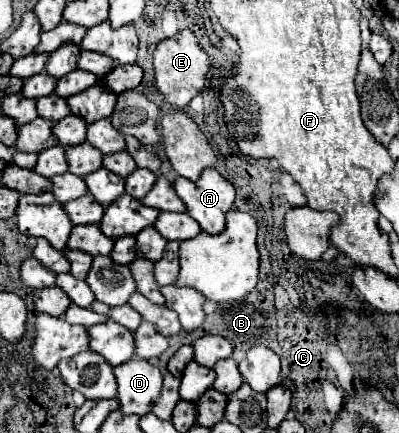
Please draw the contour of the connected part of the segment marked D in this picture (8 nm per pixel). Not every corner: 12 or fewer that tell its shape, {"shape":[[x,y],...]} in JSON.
{"shape":[[130,358],[114,368],[122,414],[144,416],[162,390],[162,372]]}

